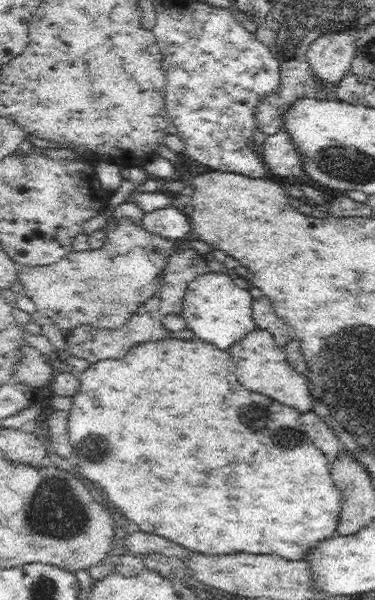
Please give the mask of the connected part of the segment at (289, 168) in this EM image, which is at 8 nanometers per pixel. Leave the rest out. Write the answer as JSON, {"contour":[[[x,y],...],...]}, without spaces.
{"contour":[[[280,130],[262,143],[263,159],[271,172],[288,180],[304,173],[301,154],[291,142],[289,133]]]}

